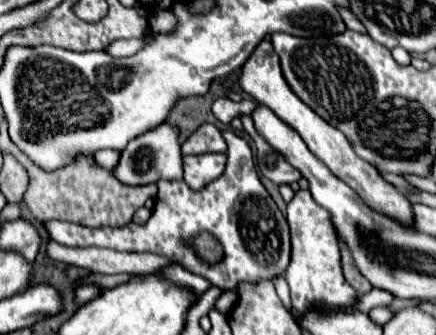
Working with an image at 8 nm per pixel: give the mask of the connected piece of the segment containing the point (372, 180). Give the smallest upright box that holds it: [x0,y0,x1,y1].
[240,40,414,226]

